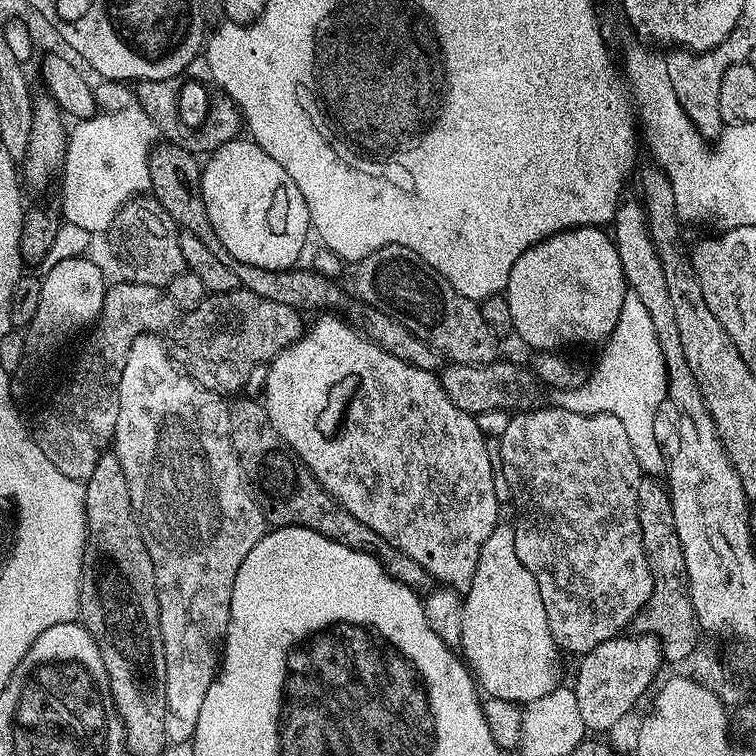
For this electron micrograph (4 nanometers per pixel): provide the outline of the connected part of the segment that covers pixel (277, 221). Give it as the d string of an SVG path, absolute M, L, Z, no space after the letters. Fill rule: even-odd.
M248 138L226 142L215 148L203 161L200 181L206 214L210 214L210 226L214 226L214 234L218 234L222 246L226 246L235 260L246 262L250 266L262 266L262 270L297 267L299 260L296 259L304 252L308 232L310 236L306 198L302 198L302 190L294 186L290 174L286 174L286 170L282 170L282 166L278 166L278 162L274 162L266 150Z

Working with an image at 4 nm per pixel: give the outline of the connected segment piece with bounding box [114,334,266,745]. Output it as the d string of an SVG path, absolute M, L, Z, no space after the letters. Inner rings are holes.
M145 334L134 338L130 346L130 354L126 358L126 366L122 366L122 378L118 386L118 422L114 437L114 451L122 462L122 474L126 474L126 486L130 486L130 502L136 511L136 520L140 523L142 538L146 542L146 550L150 554L150 562L154 562L154 582L158 590L158 614L162 630L162 650L166 658L166 740L169 745L184 744L191 741L198 726L198 713L202 711L202 702L206 698L206 690L210 690L212 681L216 679L222 664L222 649L228 634L230 622L230 598L234 590L234 578L238 578L238 570L242 562L246 562L246 554L258 546L264 537L266 521L264 511L252 495L251 488L244 478L244 472L234 450L234 442L230 438L230 407L229 401L219 392L211 392L192 379L181 365L172 359L169 349L165 347L159 336Z

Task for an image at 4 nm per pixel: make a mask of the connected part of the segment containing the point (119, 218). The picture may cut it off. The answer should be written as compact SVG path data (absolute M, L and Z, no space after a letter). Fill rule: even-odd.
M151 195L135 196L118 210L110 229L112 248L120 259L123 279L133 284L164 288L174 277L185 271L180 245L181 229L166 214L166 210Z

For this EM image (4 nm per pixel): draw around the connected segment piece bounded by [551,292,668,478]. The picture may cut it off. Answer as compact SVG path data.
M630 292L622 302L622 314L618 314L618 322L604 341L602 351L604 353L596 364L600 380L593 384L592 381L585 383L582 389L583 395L588 395L588 401L579 404L572 401L571 391L556 390L551 393L551 403L562 410L574 410L574 414L589 416L605 412L618 418L630 437L630 447L634 450L634 458L638 458L641 473L652 478L659 477L666 468L666 452L660 449L660 440L656 437L656 415L666 404L668 375L662 346L658 344L658 334L654 332L654 321L636 293Z

